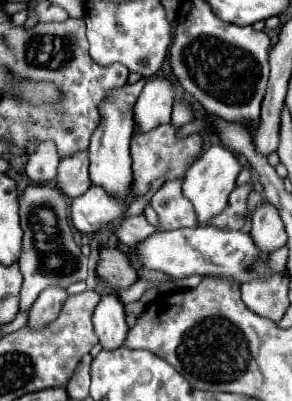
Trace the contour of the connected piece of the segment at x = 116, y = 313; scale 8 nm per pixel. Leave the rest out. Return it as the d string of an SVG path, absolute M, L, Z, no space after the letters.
M102 296L94 310L92 322L102 348L116 350L124 346L128 324L124 322L124 306L116 296Z

